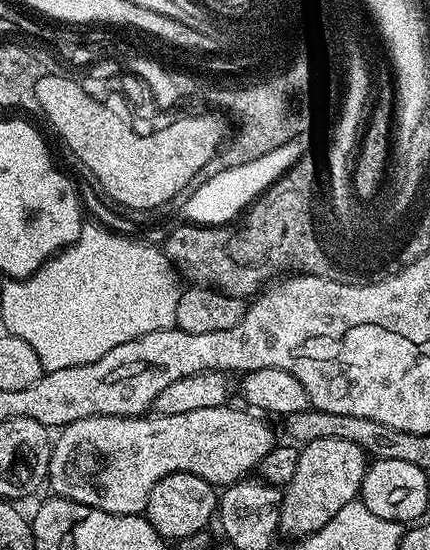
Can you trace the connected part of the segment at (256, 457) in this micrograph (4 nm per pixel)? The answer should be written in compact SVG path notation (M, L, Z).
M229 404L220 407L203 407L200 411L188 411L184 415L139 415L137 417L89 417L88 419L80 419L73 421L71 425L61 426L62 433L53 438L52 448L50 450L50 472L48 474L48 489L51 494L66 497L70 501L75 501L81 505L88 507L96 507L105 513L115 513L116 515L139 515L145 514L146 504L148 503L148 495L152 495L152 487L156 487L156 483L160 483L160 479L164 479L173 473L191 473L200 479L204 479L209 485L215 487L225 487L234 485L236 482L243 480L247 475L259 468L262 460L274 450L276 438L274 438L274 429L269 425L269 420L263 419L261 416L255 415L253 412L242 409L230 409Z

